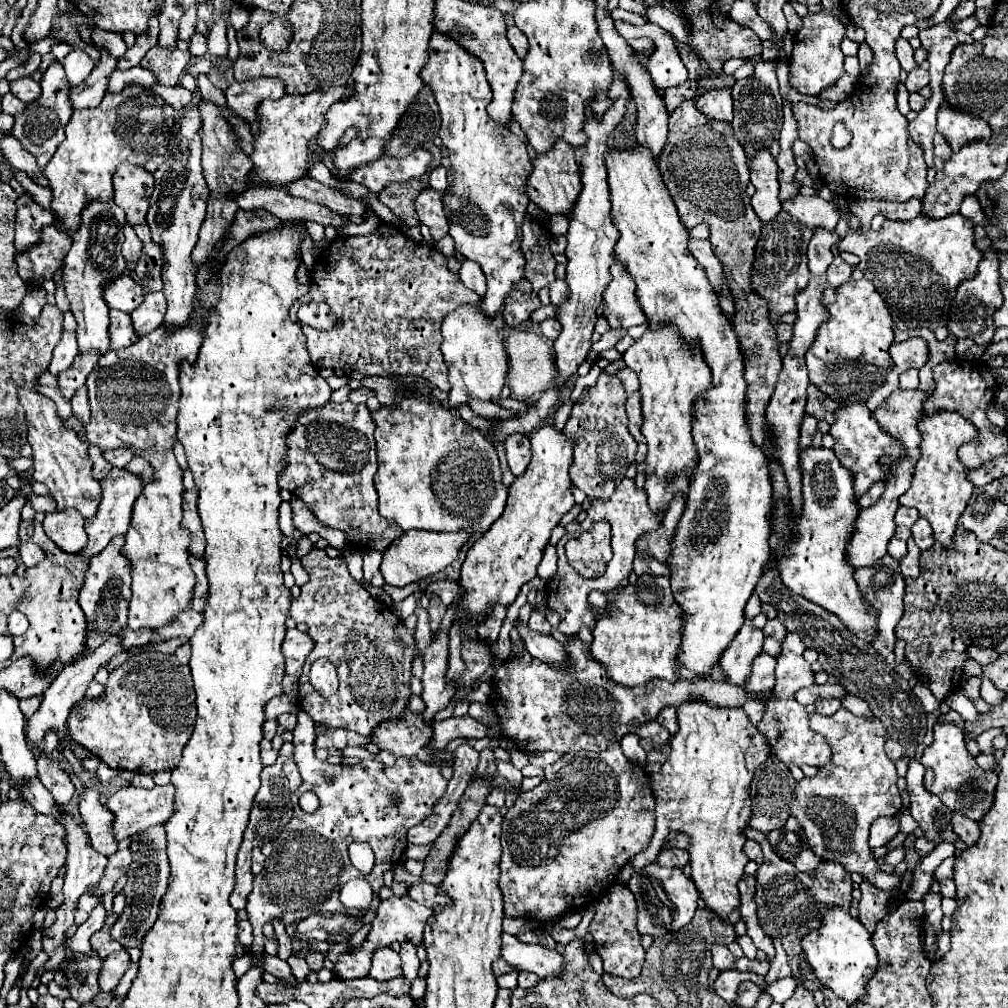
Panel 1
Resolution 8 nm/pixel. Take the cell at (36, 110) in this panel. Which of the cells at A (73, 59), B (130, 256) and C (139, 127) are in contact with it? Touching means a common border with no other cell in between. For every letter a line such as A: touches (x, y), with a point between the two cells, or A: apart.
A: touches (66, 74)
B: apart
C: touches (61, 142)

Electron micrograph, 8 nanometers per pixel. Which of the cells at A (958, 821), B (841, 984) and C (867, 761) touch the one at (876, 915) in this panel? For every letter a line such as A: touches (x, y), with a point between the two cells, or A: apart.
A: apart
B: touches (864, 926)
C: touches (877, 888)

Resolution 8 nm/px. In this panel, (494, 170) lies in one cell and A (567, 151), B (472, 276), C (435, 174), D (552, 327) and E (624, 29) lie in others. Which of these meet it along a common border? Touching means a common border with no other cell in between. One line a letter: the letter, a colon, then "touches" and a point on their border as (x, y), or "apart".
A: touches (526, 179)
B: touches (483, 271)
C: touches (446, 181)
D: apart
E: apart

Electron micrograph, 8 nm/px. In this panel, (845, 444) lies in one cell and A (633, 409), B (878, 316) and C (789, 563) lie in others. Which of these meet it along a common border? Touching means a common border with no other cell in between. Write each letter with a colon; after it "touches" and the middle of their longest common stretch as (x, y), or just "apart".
A: apart
B: touches (853, 402)
C: touches (847, 469)

